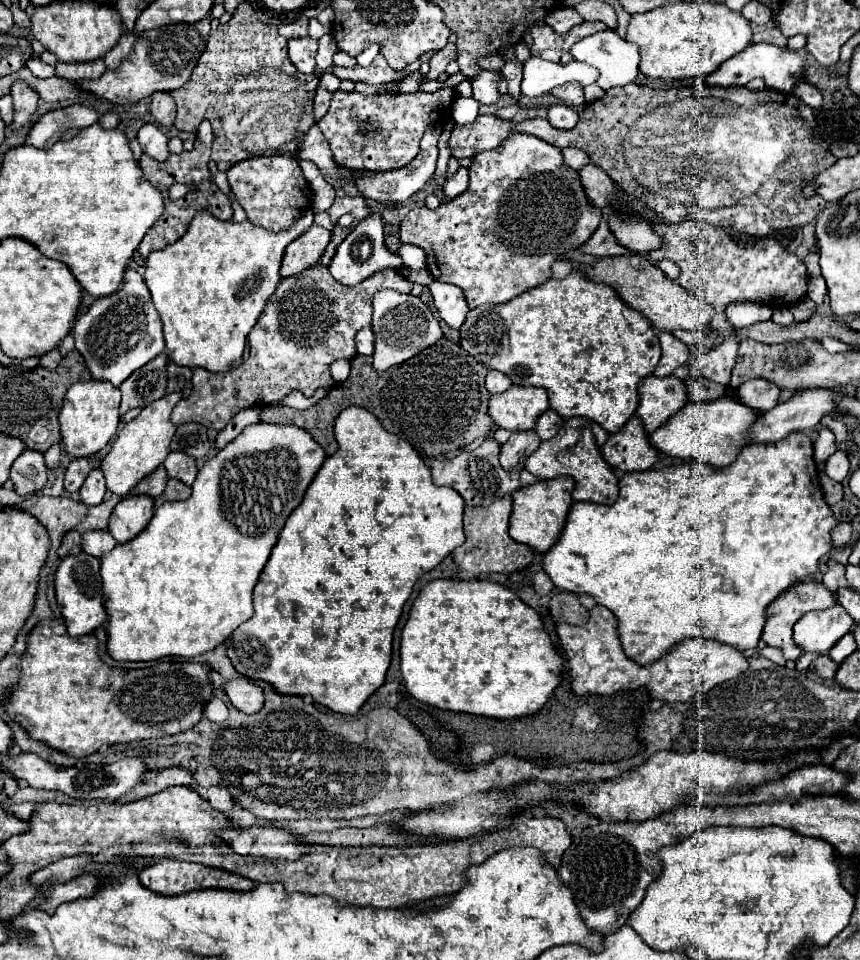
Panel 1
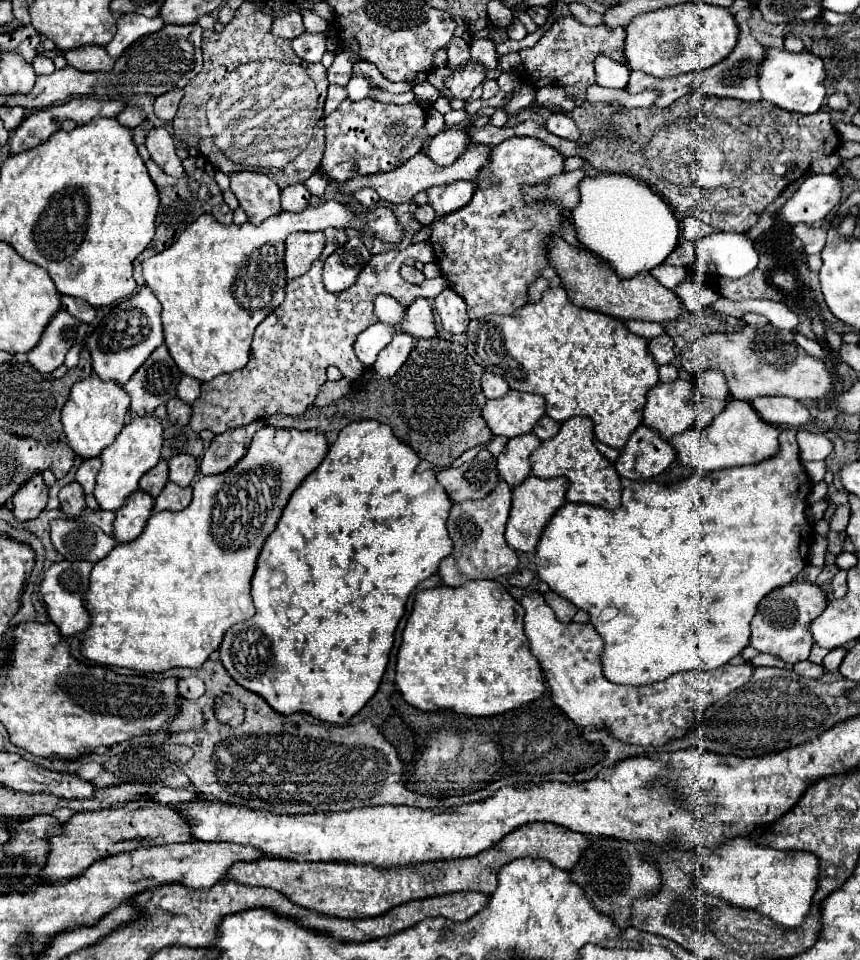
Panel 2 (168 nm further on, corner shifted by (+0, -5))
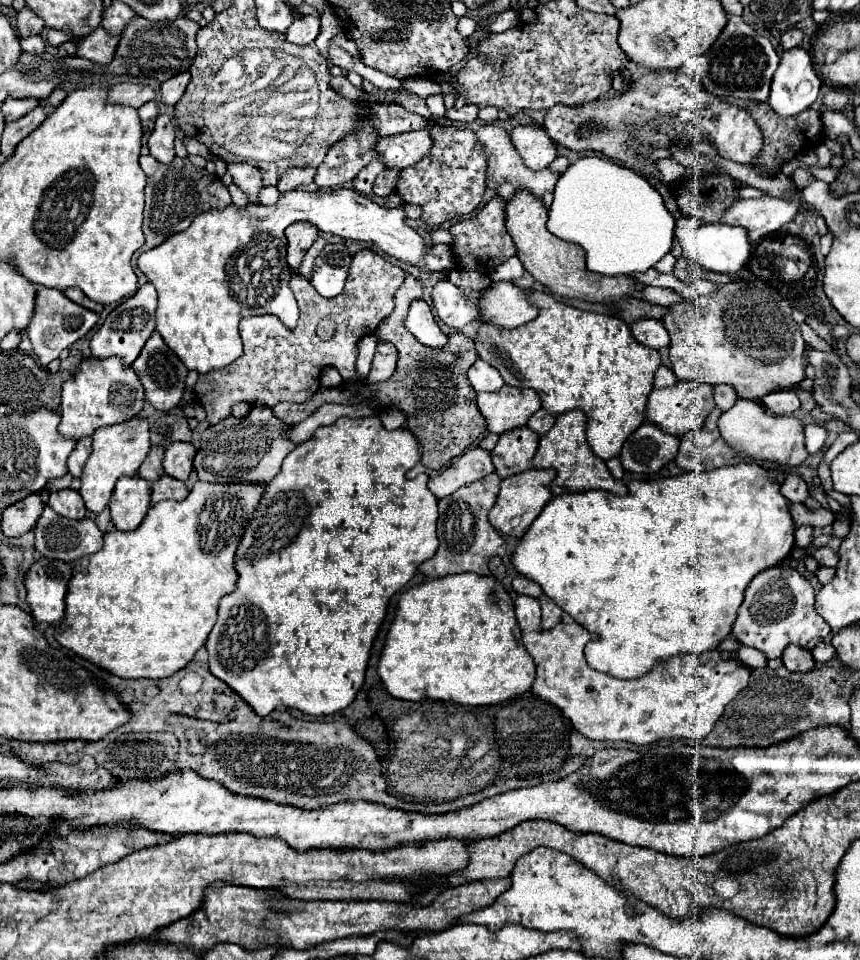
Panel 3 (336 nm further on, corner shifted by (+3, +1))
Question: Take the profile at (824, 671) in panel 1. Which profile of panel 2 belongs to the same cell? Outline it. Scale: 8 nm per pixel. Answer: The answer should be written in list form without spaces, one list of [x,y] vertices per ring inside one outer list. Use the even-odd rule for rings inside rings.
[[[806,660],[806,662],[796,662],[794,672],[800,674],[800,676],[806,676],[806,678],[820,678],[824,674],[824,668],[820,664]]]

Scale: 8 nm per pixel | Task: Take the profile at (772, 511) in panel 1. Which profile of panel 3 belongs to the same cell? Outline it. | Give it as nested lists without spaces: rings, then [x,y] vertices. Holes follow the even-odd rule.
[[[739,462],[731,464],[725,468],[717,468],[711,472],[685,472],[679,476],[659,477],[649,480],[631,480],[629,482],[629,492],[625,496],[615,496],[603,490],[595,492],[585,492],[585,494],[561,494],[549,500],[549,504],[543,508],[543,512],[537,516],[537,520],[531,524],[531,528],[525,532],[521,542],[517,544],[517,550],[513,554],[513,566],[527,578],[535,580],[543,592],[555,600],[565,612],[569,612],[575,622],[585,626],[591,634],[597,636],[597,640],[589,642],[585,646],[585,658],[591,668],[631,680],[631,678],[641,678],[649,674],[653,668],[659,664],[683,656],[683,654],[705,654],[713,652],[719,648],[719,644],[731,636],[739,606],[743,602],[743,594],[749,586],[749,582],[763,570],[769,570],[777,564],[781,564],[789,552],[795,546],[795,524],[791,518],[791,502],[781,494],[781,484],[785,482],[785,470],[775,468],[775,478],[769,476],[771,468],[769,464],[761,462]]]

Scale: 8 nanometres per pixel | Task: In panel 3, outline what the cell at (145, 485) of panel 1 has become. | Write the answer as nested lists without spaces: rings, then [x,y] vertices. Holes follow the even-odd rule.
[[[153,446],[151,448],[151,452],[147,454],[147,458],[145,458],[145,462],[141,464],[141,468],[139,468],[139,476],[143,478],[143,480],[147,480],[149,484],[155,484],[165,472],[163,472],[163,452],[165,452],[165,448],[161,448],[161,446]]]

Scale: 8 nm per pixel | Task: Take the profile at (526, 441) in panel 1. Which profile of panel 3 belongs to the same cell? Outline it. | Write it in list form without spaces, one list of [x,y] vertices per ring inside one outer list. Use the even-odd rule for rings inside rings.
[[[527,426],[503,432],[499,436],[497,446],[491,450],[493,466],[499,478],[509,478],[533,468],[531,460],[537,452],[537,444],[539,444],[539,434],[535,434]]]

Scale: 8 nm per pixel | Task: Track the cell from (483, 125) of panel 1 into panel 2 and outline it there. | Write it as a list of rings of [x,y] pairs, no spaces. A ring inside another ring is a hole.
[[[450,130],[450,132],[440,132],[436,134],[422,152],[440,166],[448,166],[454,162],[472,142],[468,140],[466,130]]]

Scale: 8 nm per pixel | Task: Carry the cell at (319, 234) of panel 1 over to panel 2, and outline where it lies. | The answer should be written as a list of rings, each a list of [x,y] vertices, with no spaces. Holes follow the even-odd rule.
[[[292,232],[286,238],[286,272],[288,278],[298,278],[310,270],[312,262],[324,250],[322,232]]]

